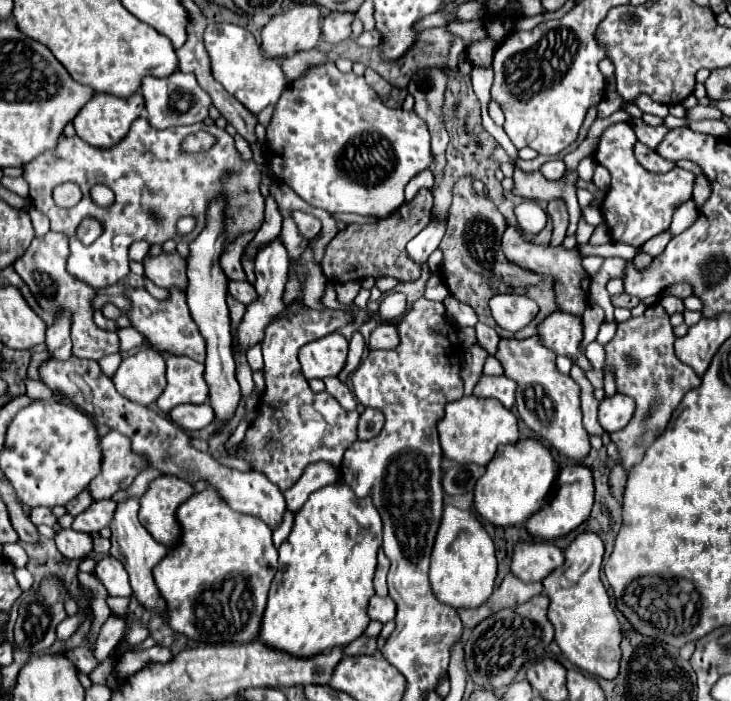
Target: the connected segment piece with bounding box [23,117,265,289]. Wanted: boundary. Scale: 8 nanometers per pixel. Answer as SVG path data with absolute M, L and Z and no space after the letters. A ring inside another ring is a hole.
M139 117L133 121L129 133L119 141L115 143L113 147L107 147L107 149L99 149L99 147L93 147L89 143L85 143L81 137L65 137L61 135L55 149L49 149L45 153L41 153L39 157L35 157L33 161L25 163L23 165L23 179L29 183L29 197L33 199L35 203L35 209L41 211L43 215L49 217L51 221L51 231L57 231L57 233L63 233L67 239L69 239L69 257L67 257L67 271L69 275L73 275L75 279L79 279L81 283L93 287L93 289L101 289L101 287L107 287L107 285L113 285L117 281L121 281L123 277L127 277L127 249L133 241L141 241L145 239L147 243L165 243L167 239L175 239L177 243L179 241L185 241L185 243L191 243L191 239L203 231L203 223L205 223L205 209L207 209L207 199L211 199L211 195L215 195L215 187L227 187L227 191L231 191L231 203L235 203L235 219L231 219L231 227L227 227L227 231L231 231L229 239L227 239L227 245L241 233L241 231L251 231L251 229L257 229L261 223L263 223L263 207L265 207L265 199L263 195L259 193L259 181L261 181L261 167L255 163L255 161L241 161L239 159L239 153L235 151L235 145L233 145L233 137L225 131L225 129L219 129L215 125L205 125L205 123L195 123L195 125L187 125L187 127L169 127L169 129L153 129L145 117ZM195 131L207 131L211 133L217 141L213 143L211 149L207 151L201 151L201 153L187 153L181 149L181 143L187 135L195 133ZM59 183L77 183L81 193L83 193L83 199L71 207L71 209L61 209L55 205L53 201L53 189L59 185ZM93 185L107 185L113 193L115 193L115 203L111 207L99 207L93 203L89 191ZM151 187L153 187L153 209L159 211L159 215L163 215L163 227L159 227L159 223L155 223L155 219L151 219L151 205L149 205L149 199L151 199ZM85 217L93 217L101 223L103 227L103 233L105 237L99 237L93 245L83 245L79 239L77 239L77 229L75 225L79 225ZM181 217L193 217L197 221L195 229L187 235L179 235L177 233L177 221Z

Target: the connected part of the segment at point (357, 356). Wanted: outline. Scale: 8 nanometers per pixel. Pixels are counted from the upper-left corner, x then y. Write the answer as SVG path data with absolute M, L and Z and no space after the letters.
M355 331L353 337L351 337L351 341L349 341L349 357L347 357L347 365L345 365L345 369L341 371L341 375L339 375L341 381L345 381L345 379L349 377L349 373L355 371L355 367L361 363L363 351L365 351L365 339L363 339L363 335L361 335L359 331Z

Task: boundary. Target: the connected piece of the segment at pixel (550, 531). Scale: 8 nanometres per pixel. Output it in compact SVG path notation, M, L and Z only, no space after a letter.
M579 463L563 467L557 477L557 491L553 499L543 509L539 509L535 515L529 517L527 531L541 539L557 539L557 537L567 535L569 531L579 527L589 517L593 509L593 501L595 501L593 495L595 495L595 487L593 487L593 473L589 467L579 465Z

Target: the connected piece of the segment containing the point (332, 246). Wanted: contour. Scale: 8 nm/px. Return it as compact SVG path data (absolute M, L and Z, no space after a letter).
M421 189L409 203L405 203L395 215L381 219L377 223L363 223L363 225L349 225L345 231L339 231L337 237L329 243L325 257L321 261L321 269L325 277L333 283L341 281L359 281L363 277L395 277L397 281L417 281L421 269L407 259L405 245L417 233L421 233L427 223L431 221L431 209L434 207L434 197L429 189Z

